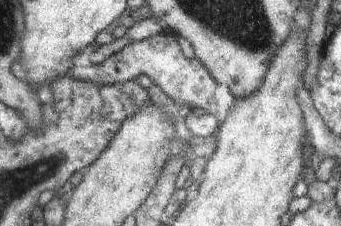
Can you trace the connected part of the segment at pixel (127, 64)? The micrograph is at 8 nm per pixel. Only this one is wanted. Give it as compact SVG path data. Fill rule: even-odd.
M162 31L143 41L129 43L120 51L112 53L100 64L86 67L73 66L70 76L86 82L112 86L116 83L124 84L129 80L135 80L142 73L147 75L153 84L157 84L161 91L180 107L187 105L191 111L203 109L207 114L213 115L217 112L213 94L217 87L216 81L197 58L187 59L187 55L183 53L174 33L168 34Z

